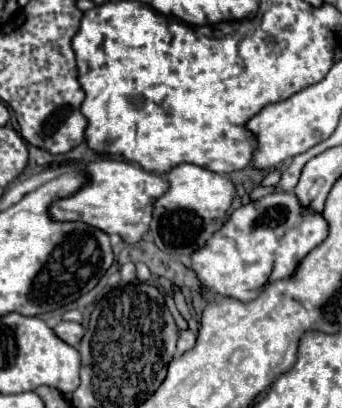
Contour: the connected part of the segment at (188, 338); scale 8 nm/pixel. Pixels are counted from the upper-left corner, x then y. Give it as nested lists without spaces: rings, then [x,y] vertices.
[[[187,328],[187,330],[179,330],[177,354],[183,354],[183,352],[187,352],[189,348],[193,348],[193,344],[195,344],[195,332],[191,332],[189,328]]]

